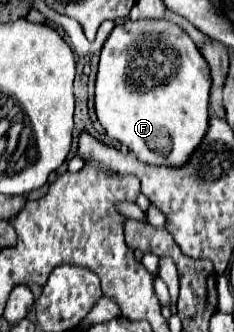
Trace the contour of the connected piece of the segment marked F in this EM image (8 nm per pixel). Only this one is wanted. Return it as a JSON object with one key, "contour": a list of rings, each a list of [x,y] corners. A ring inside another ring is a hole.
{"contour":[[[126,20],[116,24],[100,52],[96,74],[96,114],[106,134],[130,148],[148,164],[184,164],[196,150],[208,128],[210,68],[196,44],[172,22],[166,20]]]}

